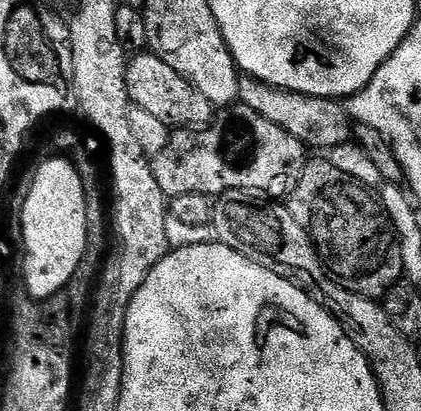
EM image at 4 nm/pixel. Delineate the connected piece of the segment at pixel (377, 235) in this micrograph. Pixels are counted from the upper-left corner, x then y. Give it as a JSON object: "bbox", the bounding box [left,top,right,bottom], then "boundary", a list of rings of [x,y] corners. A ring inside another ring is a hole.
{"bbox":[286,158,404,301],"boundary":[[[327,158],[309,159],[286,200],[310,238],[324,271],[338,286],[379,301],[404,276],[402,250],[391,220],[367,187],[337,170]]]}

